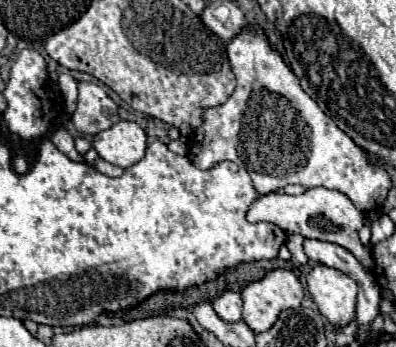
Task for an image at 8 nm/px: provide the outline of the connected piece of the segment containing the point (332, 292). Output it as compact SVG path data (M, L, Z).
M316 264L306 276L308 292L320 314L336 326L346 326L356 316L358 284L336 268Z

